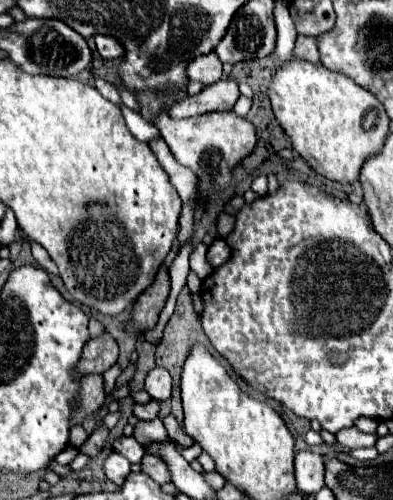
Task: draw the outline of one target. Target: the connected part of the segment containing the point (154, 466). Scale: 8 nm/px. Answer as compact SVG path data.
M146 454L140 462L142 466L142 472L148 474L152 480L156 480L158 484L168 484L170 482L170 474L168 474L168 468L166 464L158 458L158 456L152 456L152 454Z

